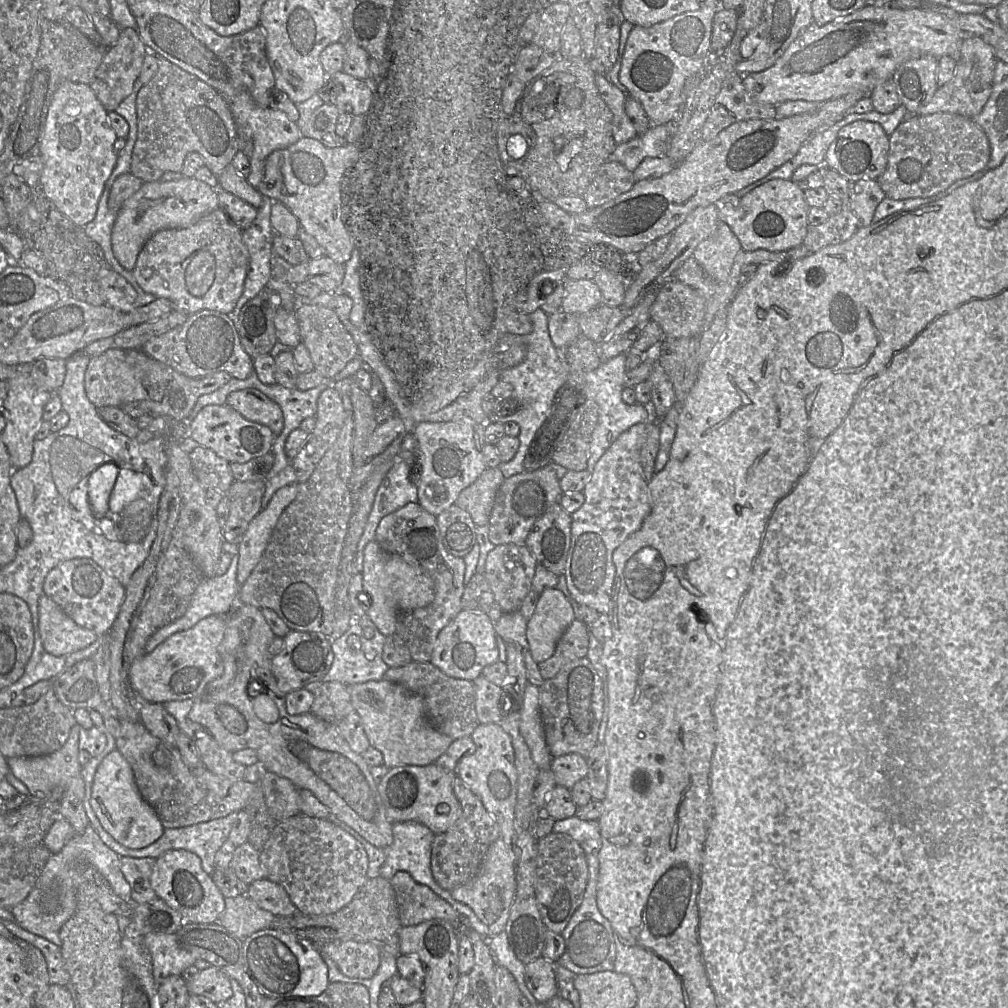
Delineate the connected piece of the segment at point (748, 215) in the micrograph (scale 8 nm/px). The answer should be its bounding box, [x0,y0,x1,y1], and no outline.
[718,179,809,252]

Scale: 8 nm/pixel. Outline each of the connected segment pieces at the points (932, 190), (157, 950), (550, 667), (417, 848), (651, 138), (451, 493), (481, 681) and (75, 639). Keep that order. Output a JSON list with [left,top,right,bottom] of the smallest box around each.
[[876,113,991,200],[145,933,197,984],[538,620,589,680],[380,821,488,937],[606,123,675,172],[412,420,487,516],[473,676,502,724],[39,594,99,657]]

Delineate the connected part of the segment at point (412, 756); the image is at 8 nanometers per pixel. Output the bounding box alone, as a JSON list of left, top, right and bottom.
[347,679,453,769]

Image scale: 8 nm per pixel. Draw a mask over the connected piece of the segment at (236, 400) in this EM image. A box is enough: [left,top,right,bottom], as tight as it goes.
[226,388,284,436]

